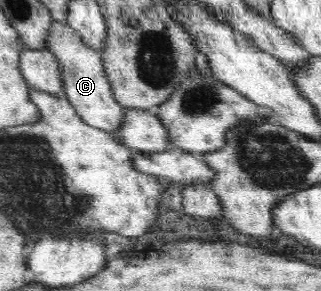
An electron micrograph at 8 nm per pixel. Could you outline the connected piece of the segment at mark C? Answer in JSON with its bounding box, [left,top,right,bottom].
[46,22,125,135]

